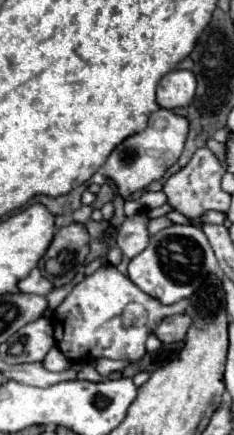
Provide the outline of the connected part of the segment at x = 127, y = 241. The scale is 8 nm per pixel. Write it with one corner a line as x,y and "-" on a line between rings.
138,213
134,217
128,217
122,227
118,229
118,237
116,237
116,245
118,249
124,253
124,257
132,259
138,253
144,251
144,247
148,245
148,231
146,231
146,223
148,217
144,213

